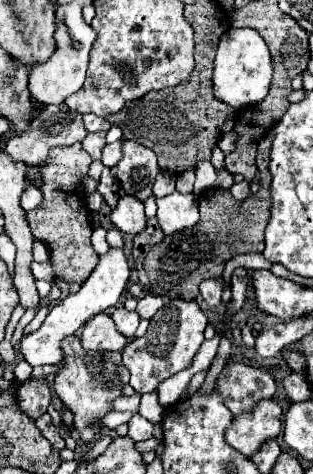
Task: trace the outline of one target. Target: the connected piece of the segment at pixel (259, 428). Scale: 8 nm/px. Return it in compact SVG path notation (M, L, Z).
M274 398L260 400L254 410L232 418L230 428L226 430L226 442L250 458L264 440L280 434L280 416L282 408Z

